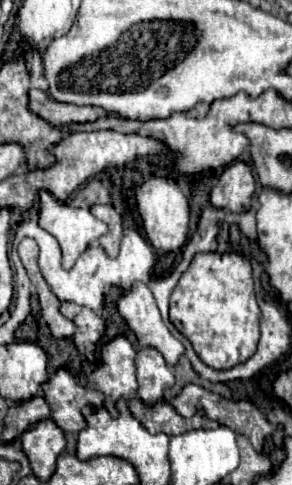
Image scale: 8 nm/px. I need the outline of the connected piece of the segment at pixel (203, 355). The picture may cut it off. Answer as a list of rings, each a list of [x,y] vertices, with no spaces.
[[[206,252],[196,254],[188,270],[178,280],[178,286],[170,298],[170,322],[176,326],[180,334],[184,334],[200,360],[216,370],[228,370],[236,364],[242,364],[256,352],[256,344],[260,338],[260,308],[254,298],[254,282],[250,262],[234,252]]]

